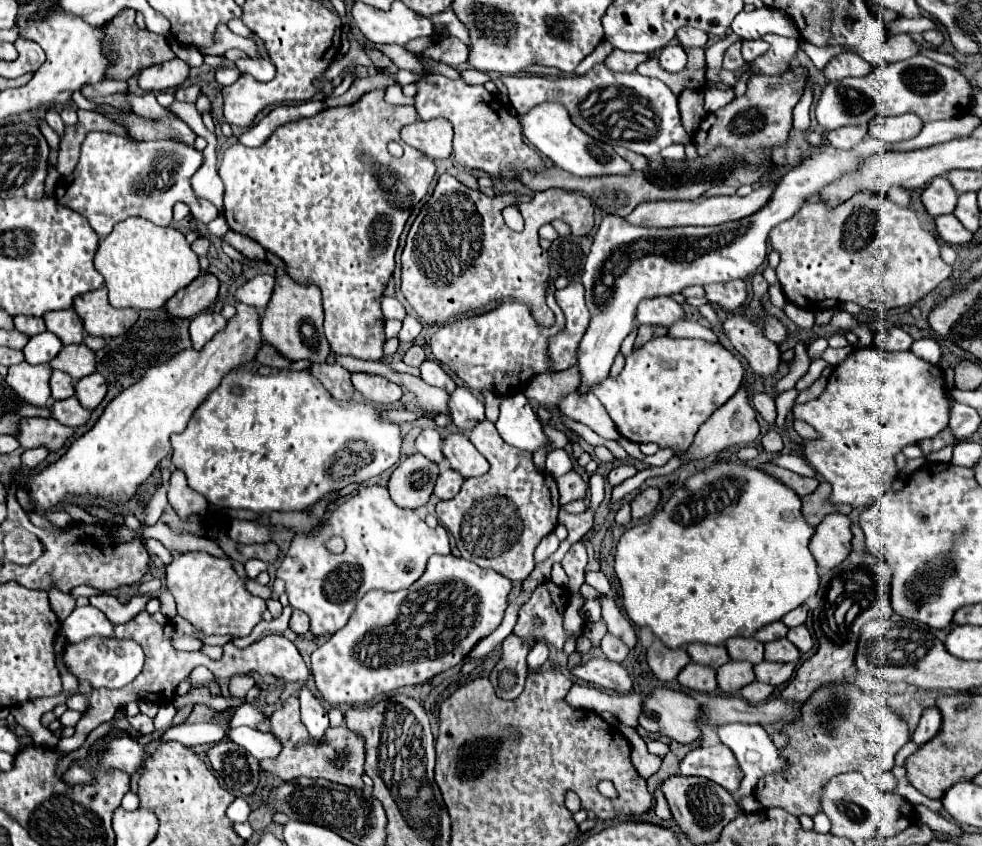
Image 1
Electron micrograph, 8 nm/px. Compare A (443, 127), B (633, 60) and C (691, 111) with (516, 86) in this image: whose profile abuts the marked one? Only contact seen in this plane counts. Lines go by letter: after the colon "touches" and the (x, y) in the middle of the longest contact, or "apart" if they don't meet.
A: apart
B: touches (617, 70)
C: touches (680, 118)

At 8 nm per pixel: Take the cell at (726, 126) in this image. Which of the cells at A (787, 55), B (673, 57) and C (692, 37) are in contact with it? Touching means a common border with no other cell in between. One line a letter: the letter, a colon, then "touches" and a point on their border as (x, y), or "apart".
A: touches (774, 75)
B: apart
C: apart

